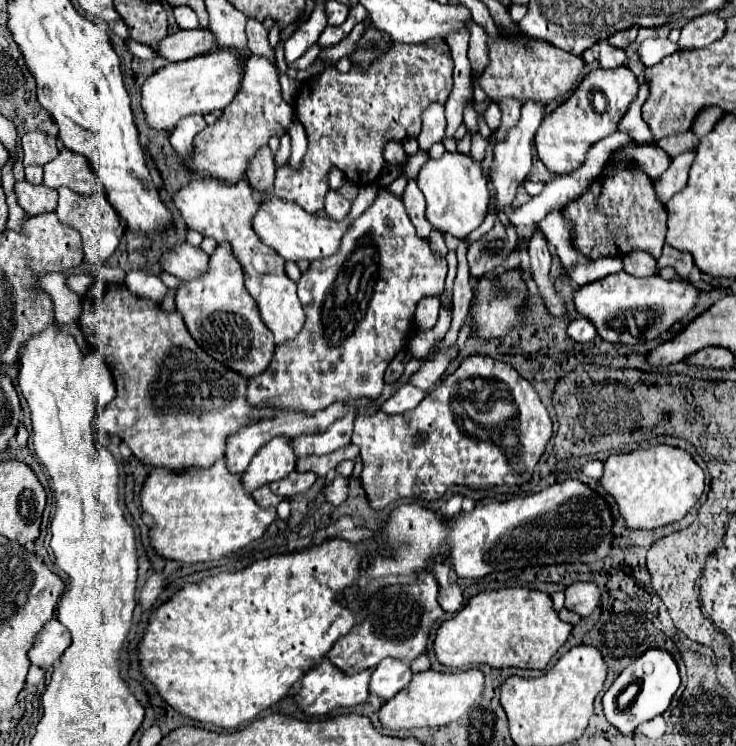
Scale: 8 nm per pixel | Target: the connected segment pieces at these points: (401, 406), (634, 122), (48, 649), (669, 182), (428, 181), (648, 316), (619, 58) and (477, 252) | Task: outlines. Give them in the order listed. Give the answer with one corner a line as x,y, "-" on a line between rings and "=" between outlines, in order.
406,384
392,398
388,398
382,404
382,410
388,412
388,414
400,414
400,412
416,408
424,400
424,396
426,396
424,390
420,390
420,388
412,386
412,384
=
636,96
634,102
628,106
628,112
624,114
624,120
618,122
618,132
626,132
634,142
652,142
652,132
648,130
648,124
640,116
642,104
644,98
=
52,618
40,632
40,636
36,638
36,644
30,650
30,662
40,666
40,668
50,668
54,666
60,656
64,654
64,650
70,646
70,634
68,630
64,630
64,626
60,622
56,622
56,618
=
684,152
672,160
670,168
660,178
654,180
654,190
662,204
666,204
676,192
680,192
686,186
692,162
694,162
694,152
=
458,152
444,154
438,160
428,160
416,180
426,198
426,220
434,230
454,238
466,238
484,222
490,194
480,162
474,162
470,156
=
616,272
592,284
580,286
574,292
572,300
576,312
594,324
602,340
636,346
654,340
656,336
664,334
674,322
684,318
694,308
698,296
700,290
682,280
668,282
662,276
636,278
626,272
=
606,40
600,42
600,58
598,58
602,68
618,68
626,64
626,52
622,48
610,46
=
494,224
494,228
480,240
468,246
468,266
470,276
480,278
494,270
498,270
504,260
514,252
518,242
514,226
504,228
502,224

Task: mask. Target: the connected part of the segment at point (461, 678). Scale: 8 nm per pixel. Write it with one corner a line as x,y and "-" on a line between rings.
426,670
412,678
412,682
400,690
394,698
390,698
378,712
382,728
388,730
410,730
422,726
446,726
466,712
480,700
484,690
484,676
480,670
464,670
464,672
434,672

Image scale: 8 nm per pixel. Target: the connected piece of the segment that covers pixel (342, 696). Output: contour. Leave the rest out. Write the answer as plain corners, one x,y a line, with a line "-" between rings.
326,658
318,664
312,666
312,670
308,670
304,674
304,678
300,680
300,688
294,696
294,704
298,706
298,710
304,712
304,716
308,718
322,718
328,716
330,712
338,710
338,708
350,708
350,706
358,706
362,702
366,702
368,698
368,678
370,678
372,670
364,670
360,674
344,674
340,670
336,670
336,666
332,666

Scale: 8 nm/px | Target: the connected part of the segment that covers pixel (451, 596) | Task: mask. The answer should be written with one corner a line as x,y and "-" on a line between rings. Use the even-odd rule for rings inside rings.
450,584
448,588
440,590
440,596
438,596
438,602
442,606
444,612
448,614
454,614
462,608
464,604
464,598
462,598
462,588
458,584

